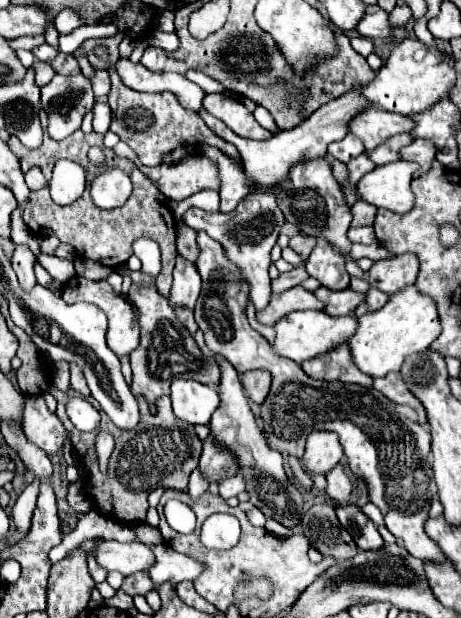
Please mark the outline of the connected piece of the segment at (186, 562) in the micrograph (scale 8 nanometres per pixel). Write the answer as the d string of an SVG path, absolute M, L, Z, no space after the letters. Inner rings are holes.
M165 543L155 545L153 553L155 553L155 567L149 569L149 577L155 581L157 587L163 581L171 581L173 587L177 587L177 583L185 579L197 579L205 571L205 565L201 561L177 553Z

